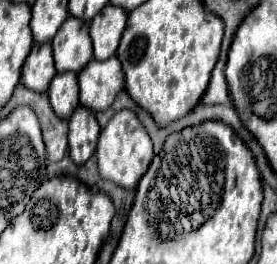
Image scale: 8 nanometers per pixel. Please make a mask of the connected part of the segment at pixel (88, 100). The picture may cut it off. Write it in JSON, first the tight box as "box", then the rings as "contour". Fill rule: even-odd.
{"box":[78,57,124,111],"contour":[[[110,57],[108,61],[92,59],[78,73],[80,87],[80,105],[96,111],[106,111],[116,95],[124,87],[124,73],[118,57]]]}

